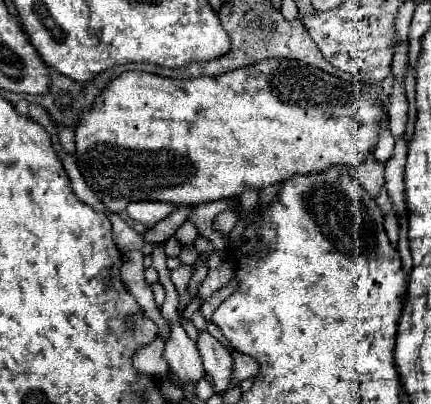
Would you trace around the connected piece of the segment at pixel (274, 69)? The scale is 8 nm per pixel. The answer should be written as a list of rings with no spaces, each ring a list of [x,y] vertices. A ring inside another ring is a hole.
[[[262,60],[258,64],[238,68],[232,72],[226,72],[218,78],[160,78],[148,72],[124,72],[116,80],[108,84],[108,88],[96,98],[92,110],[86,110],[82,114],[82,122],[76,128],[76,164],[84,176],[84,180],[90,184],[94,194],[104,202],[104,206],[112,212],[124,212],[128,202],[138,200],[158,200],[158,202],[170,202],[170,204],[206,204],[222,198],[236,198],[246,188],[260,190],[268,188],[272,184],[280,184],[294,174],[312,174],[312,172],[324,172],[330,166],[346,166],[356,168],[360,166],[366,156],[376,148],[378,134],[380,134],[380,122],[388,120],[386,112],[386,98],[380,94],[378,88],[372,88],[362,82],[346,82],[340,80],[312,64],[296,62],[296,60]]]

